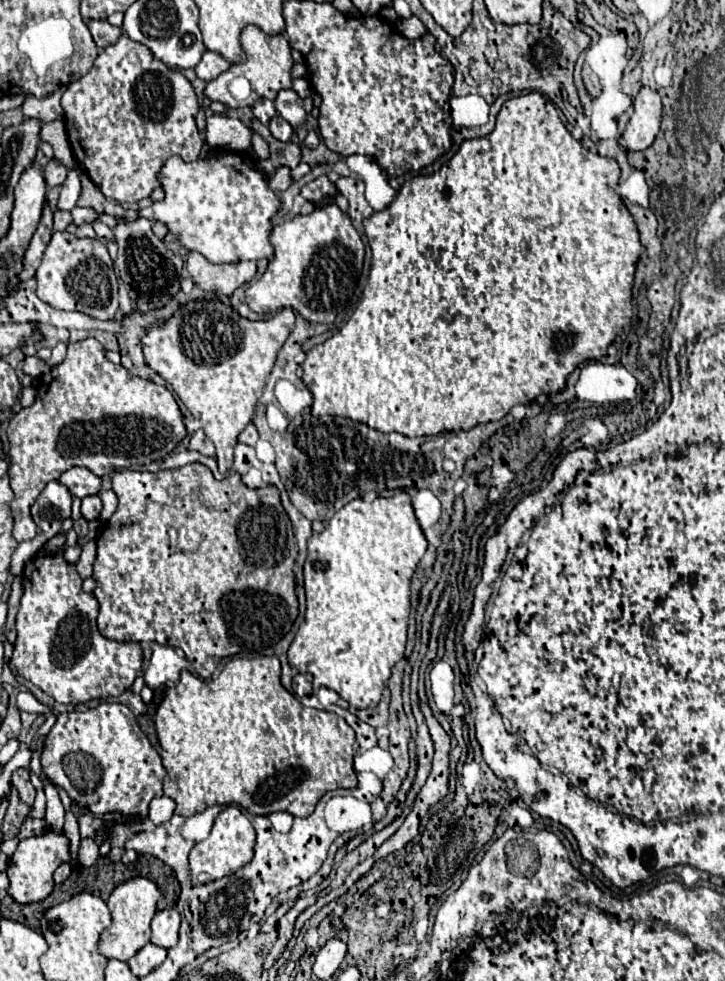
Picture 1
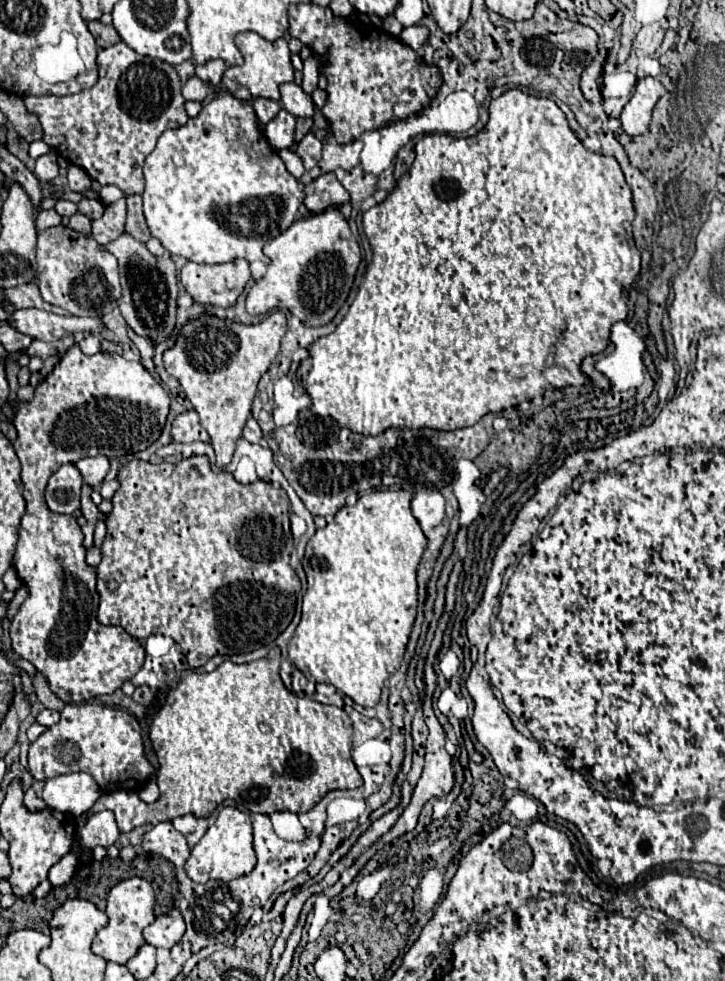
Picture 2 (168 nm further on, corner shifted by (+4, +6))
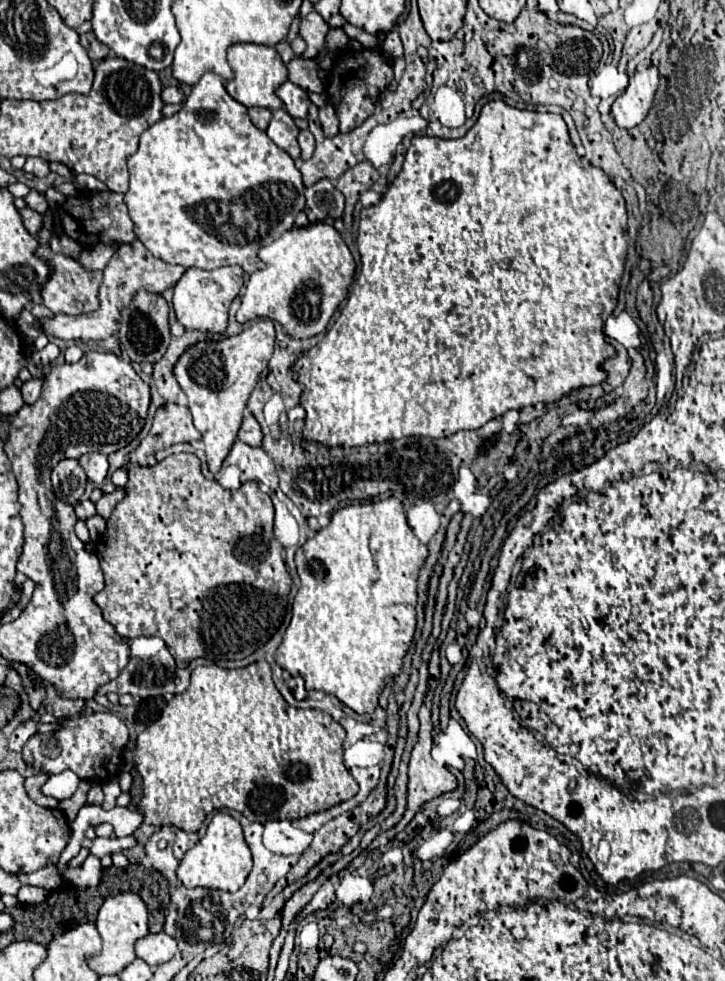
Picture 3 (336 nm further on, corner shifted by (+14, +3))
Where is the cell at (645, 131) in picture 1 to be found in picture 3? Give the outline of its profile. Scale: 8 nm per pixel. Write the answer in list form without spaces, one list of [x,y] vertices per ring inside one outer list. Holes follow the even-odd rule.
[[[648,68],[644,72],[636,72],[630,78],[628,88],[622,96],[618,96],[612,104],[612,116],[620,128],[634,128],[638,126],[648,110],[652,108],[654,94],[658,88],[658,70]]]

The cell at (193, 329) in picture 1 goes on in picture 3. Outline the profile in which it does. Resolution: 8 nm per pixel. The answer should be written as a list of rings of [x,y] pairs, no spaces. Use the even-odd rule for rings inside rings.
[[[260,318],[254,322],[254,326],[242,330],[238,336],[222,338],[216,342],[206,340],[190,346],[174,366],[174,376],[188,396],[188,408],[192,412],[194,426],[200,430],[202,442],[206,444],[206,458],[212,474],[220,470],[224,458],[230,452],[230,446],[236,440],[244,406],[258,382],[260,372],[268,366],[272,350],[274,324],[268,318]]]

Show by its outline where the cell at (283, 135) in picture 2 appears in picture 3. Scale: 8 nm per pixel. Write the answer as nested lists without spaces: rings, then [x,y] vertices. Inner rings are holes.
[[[274,110],[272,112],[272,120],[266,128],[266,134],[280,150],[288,152],[294,160],[298,160],[298,156],[300,156],[300,148],[296,142],[298,128],[296,128],[294,120],[290,118],[290,114],[286,114],[286,110]]]

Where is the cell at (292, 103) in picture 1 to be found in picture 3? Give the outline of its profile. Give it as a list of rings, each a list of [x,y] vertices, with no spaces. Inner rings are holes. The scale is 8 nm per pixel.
[[[284,82],[276,90],[276,96],[284,102],[284,108],[286,108],[286,112],[292,118],[306,118],[308,116],[310,98],[308,98],[308,94],[300,86],[296,86],[292,82]]]

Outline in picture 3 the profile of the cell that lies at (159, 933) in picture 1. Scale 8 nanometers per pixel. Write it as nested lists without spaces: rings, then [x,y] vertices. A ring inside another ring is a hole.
[[[166,932],[148,934],[136,942],[136,954],[148,964],[168,962],[176,954],[176,940]]]

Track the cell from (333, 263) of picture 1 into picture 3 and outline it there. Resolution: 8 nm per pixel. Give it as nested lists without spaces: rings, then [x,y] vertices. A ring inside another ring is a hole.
[[[328,222],[292,228],[270,246],[264,246],[258,258],[266,266],[250,274],[236,320],[250,322],[264,316],[280,322],[292,338],[310,338],[324,332],[336,308],[346,298],[356,268],[338,230]]]

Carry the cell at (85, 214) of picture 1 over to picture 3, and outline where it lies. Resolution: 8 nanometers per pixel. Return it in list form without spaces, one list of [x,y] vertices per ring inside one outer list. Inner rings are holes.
[[[30,190],[30,194],[28,194],[24,200],[26,200],[26,204],[28,204],[32,210],[36,210],[36,212],[40,212],[40,214],[44,214],[44,212],[48,210],[46,198],[44,198],[40,192],[36,192],[36,190]]]

